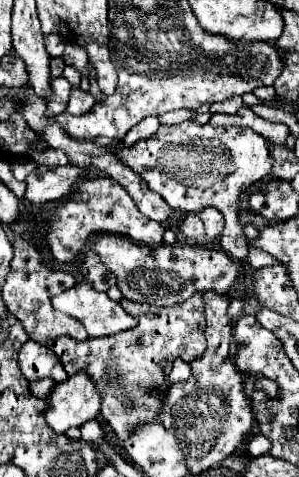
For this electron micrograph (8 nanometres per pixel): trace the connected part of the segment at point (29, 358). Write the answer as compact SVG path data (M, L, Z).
M25 342L19 350L19 368L21 374L33 382L39 378L51 378L55 382L63 382L67 378L67 372L63 370L61 360L49 350L45 344L39 342Z

